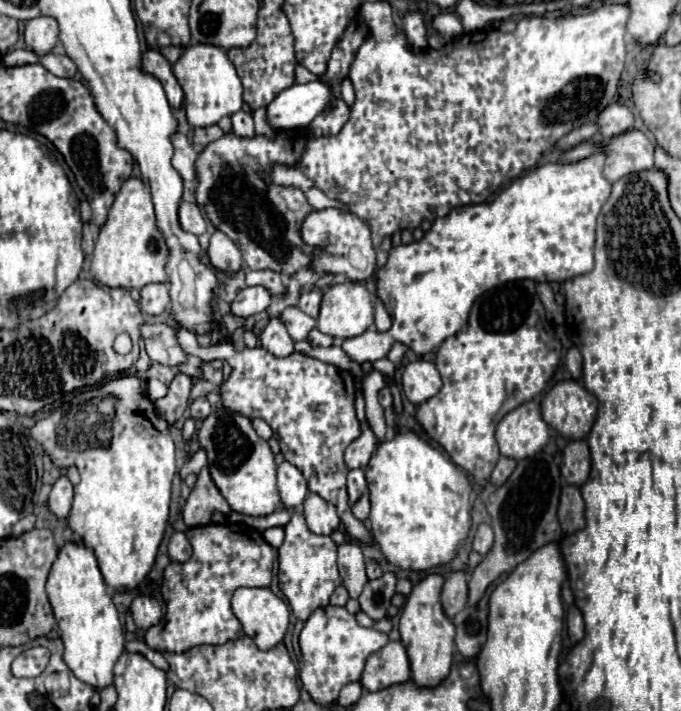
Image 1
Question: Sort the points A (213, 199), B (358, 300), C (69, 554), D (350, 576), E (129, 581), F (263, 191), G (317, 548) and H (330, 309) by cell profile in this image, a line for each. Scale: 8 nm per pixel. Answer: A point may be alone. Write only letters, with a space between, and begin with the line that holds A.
A F
B H
C
D
E
G

